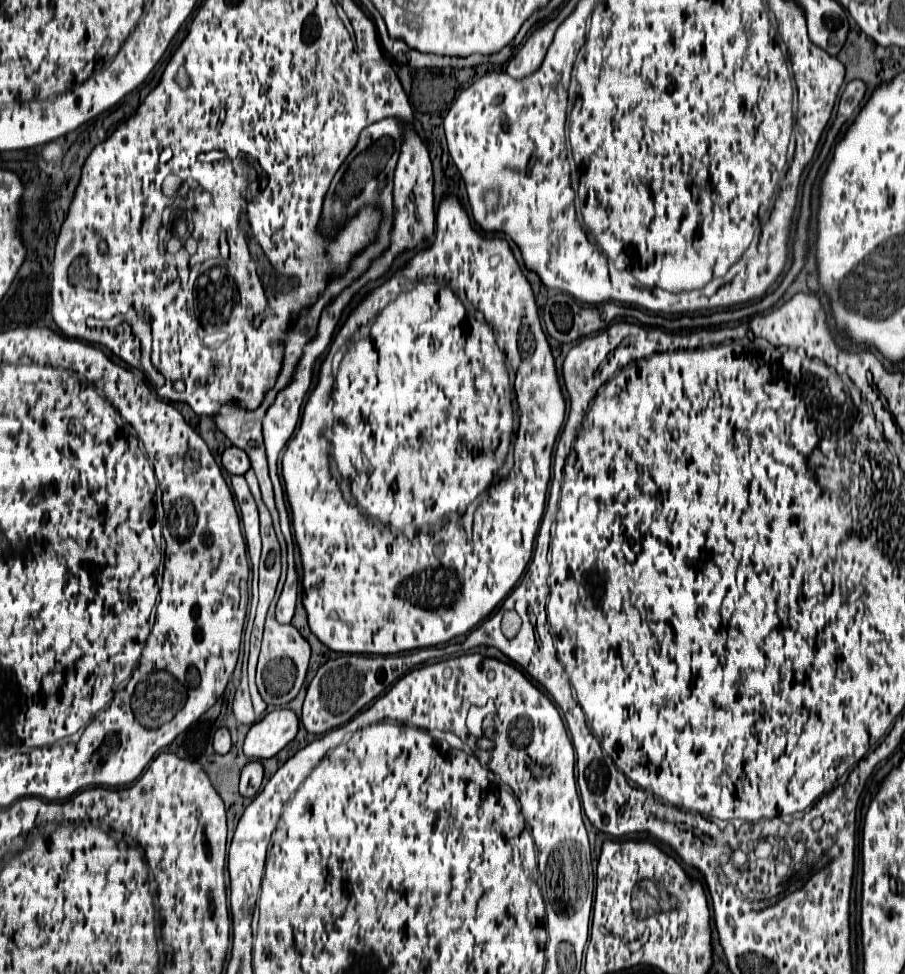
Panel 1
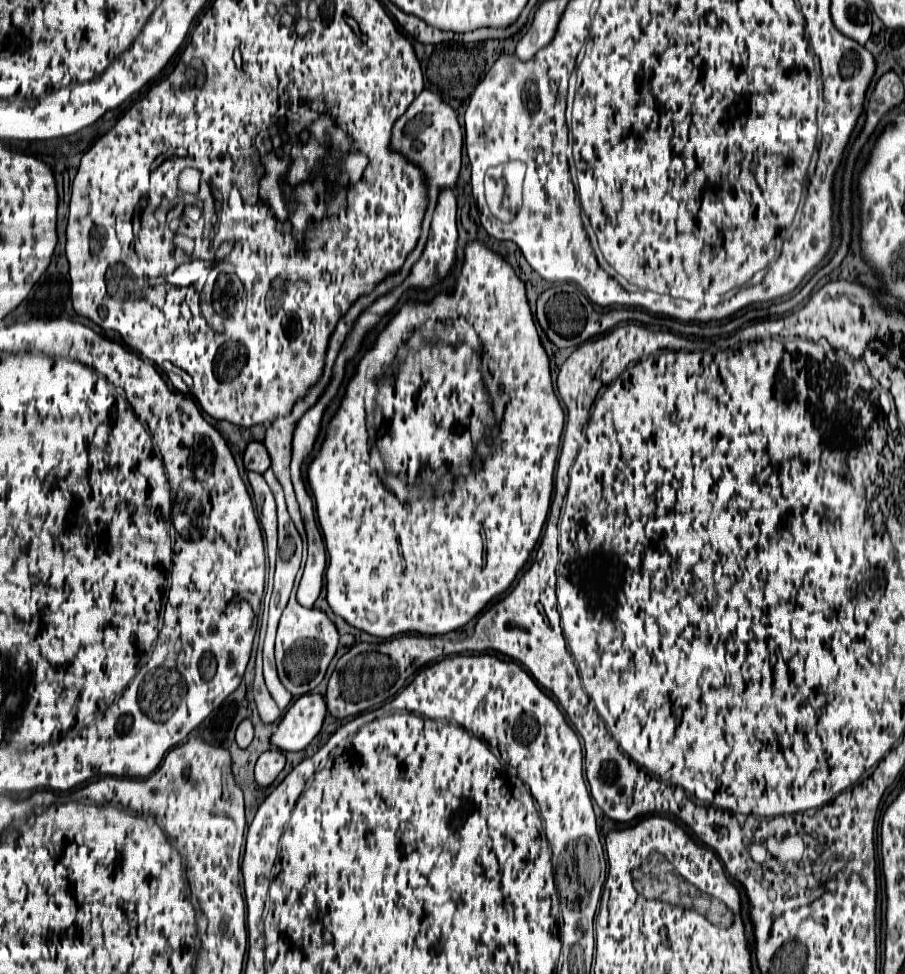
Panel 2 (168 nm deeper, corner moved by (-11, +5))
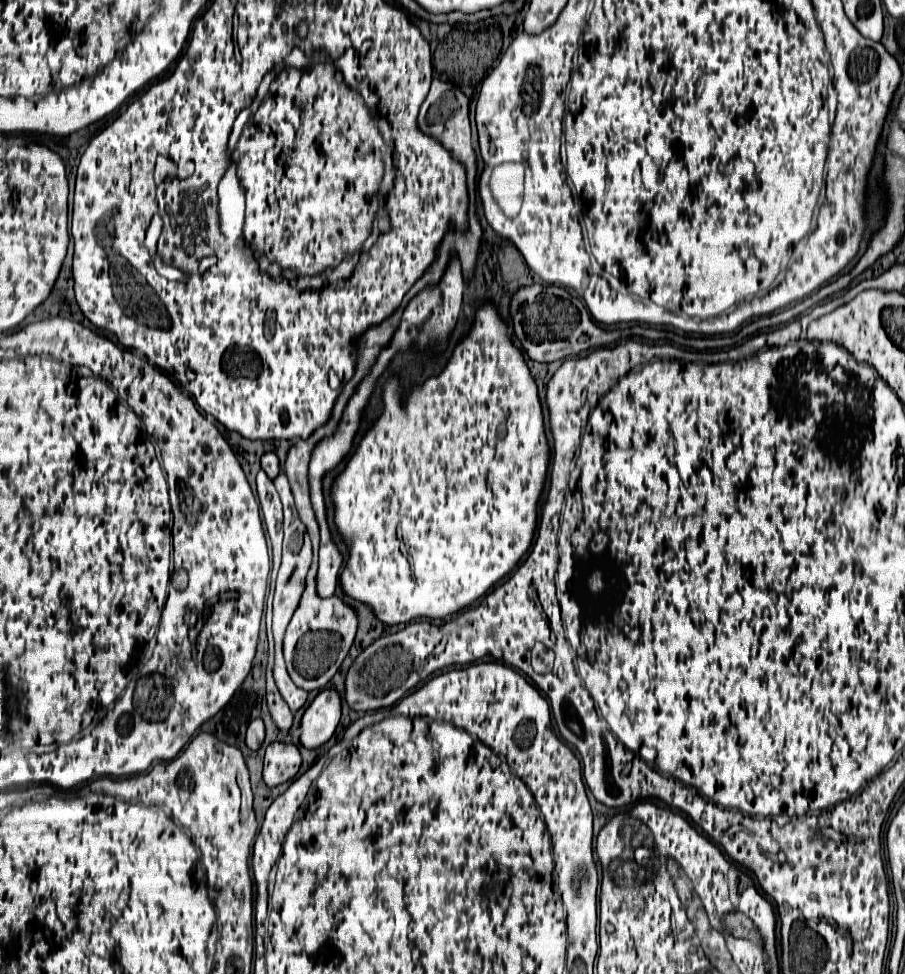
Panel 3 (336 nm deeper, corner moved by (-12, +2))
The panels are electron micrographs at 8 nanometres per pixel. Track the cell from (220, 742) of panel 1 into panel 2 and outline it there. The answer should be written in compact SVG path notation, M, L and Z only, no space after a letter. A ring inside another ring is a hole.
M244 719L244 721L238 725L238 729L236 729L236 743L238 743L240 749L244 749L244 747L248 747L248 745L252 743L252 739L254 739L252 721L250 721L250 719Z

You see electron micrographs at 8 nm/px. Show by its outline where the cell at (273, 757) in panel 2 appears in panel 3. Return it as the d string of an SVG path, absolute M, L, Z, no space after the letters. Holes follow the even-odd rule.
M271 742L265 750L263 782L269 788L287 782L299 772L299 766L301 766L301 754L293 744Z

